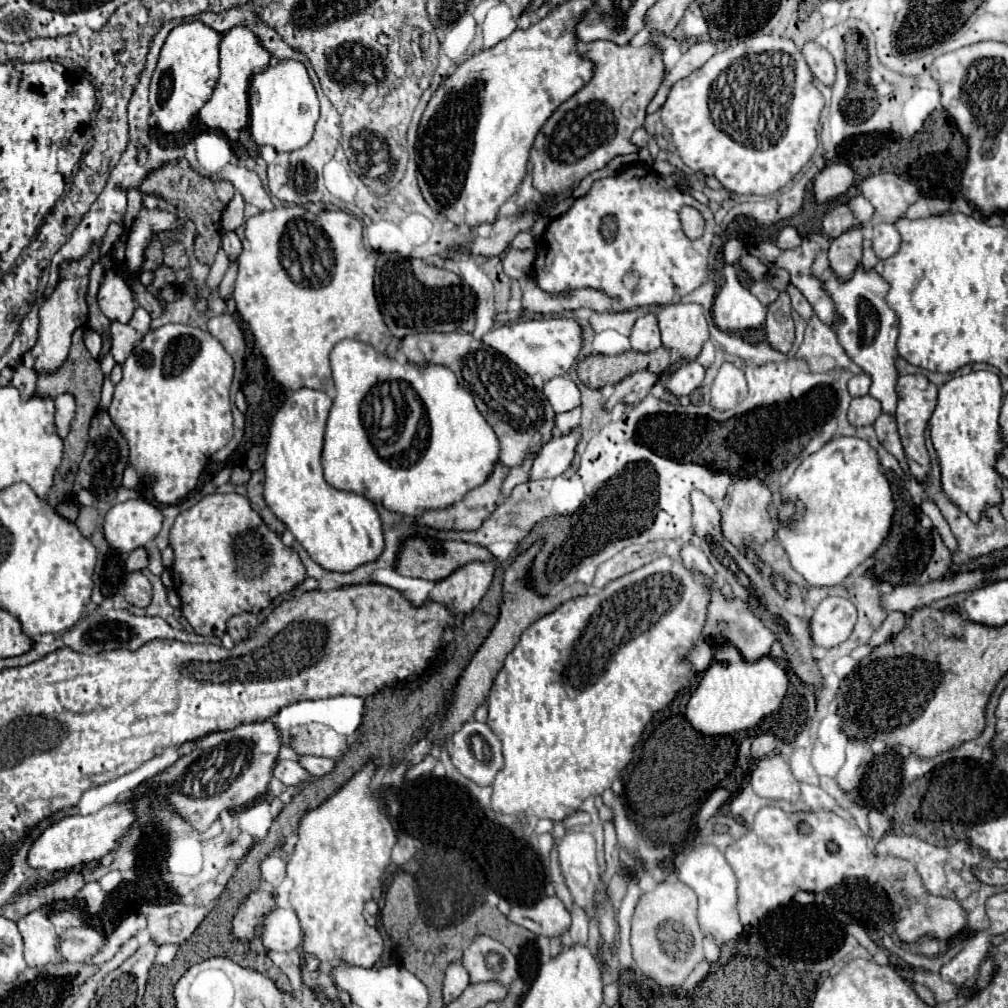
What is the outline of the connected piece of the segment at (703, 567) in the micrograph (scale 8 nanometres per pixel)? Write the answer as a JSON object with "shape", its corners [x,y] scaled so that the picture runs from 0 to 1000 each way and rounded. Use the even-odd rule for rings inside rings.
{"shape":[[[681,538],[681,540],[677,542],[675,552],[677,552],[677,558],[681,560],[681,563],[690,565],[690,567],[698,567],[698,569],[702,569],[702,571],[706,571],[706,573],[710,571],[710,569],[708,569],[708,563],[704,562],[704,558],[702,558],[702,554],[700,554],[700,550],[698,550],[690,540]]]}

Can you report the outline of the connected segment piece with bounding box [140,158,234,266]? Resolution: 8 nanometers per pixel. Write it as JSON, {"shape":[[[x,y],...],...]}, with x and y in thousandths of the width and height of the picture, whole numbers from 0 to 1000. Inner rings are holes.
{"shape":[[[175,157],[175,159],[169,159],[165,163],[161,163],[159,167],[151,169],[147,173],[147,179],[141,181],[139,188],[147,190],[147,192],[155,192],[155,194],[163,196],[167,202],[171,202],[171,204],[175,204],[175,206],[179,206],[187,212],[187,216],[194,222],[192,254],[196,256],[198,262],[210,264],[212,254],[214,254],[214,250],[220,242],[218,240],[218,234],[220,234],[220,226],[218,226],[220,208],[224,206],[224,202],[232,194],[232,185],[226,179],[210,179],[210,177],[198,175],[196,171],[192,171],[188,167],[185,157]]]}

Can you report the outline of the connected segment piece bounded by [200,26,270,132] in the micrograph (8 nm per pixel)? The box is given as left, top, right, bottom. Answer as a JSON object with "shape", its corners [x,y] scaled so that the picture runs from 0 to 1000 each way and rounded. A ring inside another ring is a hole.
{"shape":[[[232,26],[220,34],[218,42],[218,77],[212,93],[198,107],[198,119],[210,129],[238,129],[246,123],[246,85],[252,73],[260,71],[268,62],[268,52],[260,46],[258,38],[244,26]]]}

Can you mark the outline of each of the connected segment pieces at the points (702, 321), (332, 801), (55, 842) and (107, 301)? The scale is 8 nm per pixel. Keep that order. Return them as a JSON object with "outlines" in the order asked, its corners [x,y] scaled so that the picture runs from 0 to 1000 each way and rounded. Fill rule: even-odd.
{"outlines":[[[[661,302],[653,310],[653,321],[657,329],[657,343],[667,345],[677,357],[690,357],[696,341],[702,337],[702,319],[694,302]]],[[[367,754],[343,778],[339,778],[327,792],[323,792],[317,800],[304,806],[298,812],[294,843],[288,851],[288,855],[284,857],[286,859],[284,865],[292,873],[292,879],[288,883],[288,897],[294,903],[298,917],[302,921],[300,942],[315,948],[317,962],[319,962],[319,968],[302,962],[300,972],[304,978],[308,978],[312,982],[317,976],[321,976],[323,986],[329,988],[331,992],[337,990],[337,984],[335,984],[335,980],[331,980],[327,976],[327,956],[331,956],[331,952],[339,950],[347,956],[367,960],[373,956],[373,952],[377,950],[379,940],[381,940],[377,925],[363,917],[359,903],[365,893],[369,893],[369,891],[373,893],[379,889],[377,871],[379,871],[383,859],[387,857],[387,843],[393,837],[395,823],[387,812],[379,806],[379,794],[375,792],[375,786],[367,784],[371,770],[373,770],[373,758],[371,758],[371,754]]],[[[129,796],[127,798],[109,798],[95,808],[81,810],[63,810],[58,815],[52,815],[30,839],[28,843],[28,857],[34,863],[65,863],[73,861],[83,855],[99,853],[103,847],[111,845],[117,839],[117,831],[123,827],[123,823],[131,817],[133,808],[129,806]]],[[[107,268],[101,276],[97,288],[97,302],[101,310],[107,313],[107,317],[117,317],[117,319],[129,317],[129,310],[133,310],[135,306],[129,284],[113,268]]]]}

